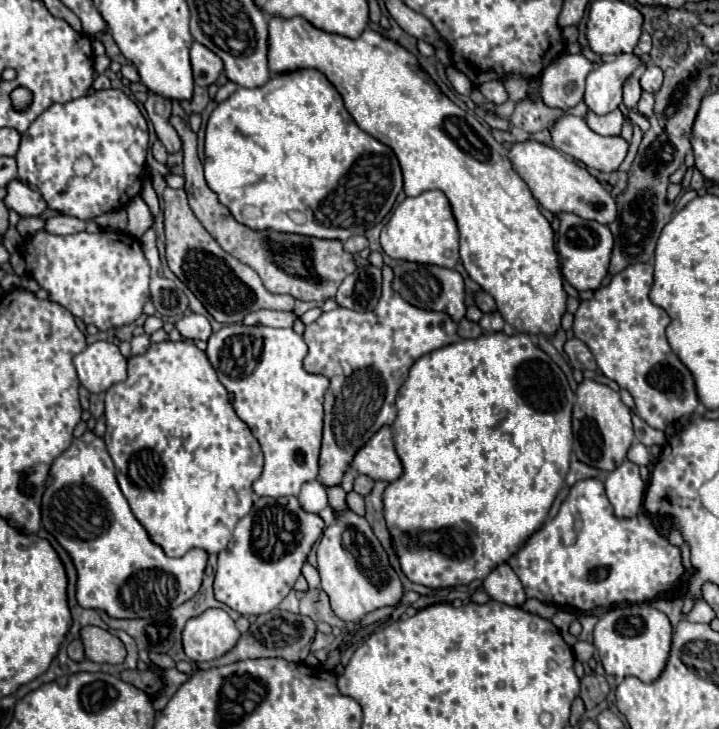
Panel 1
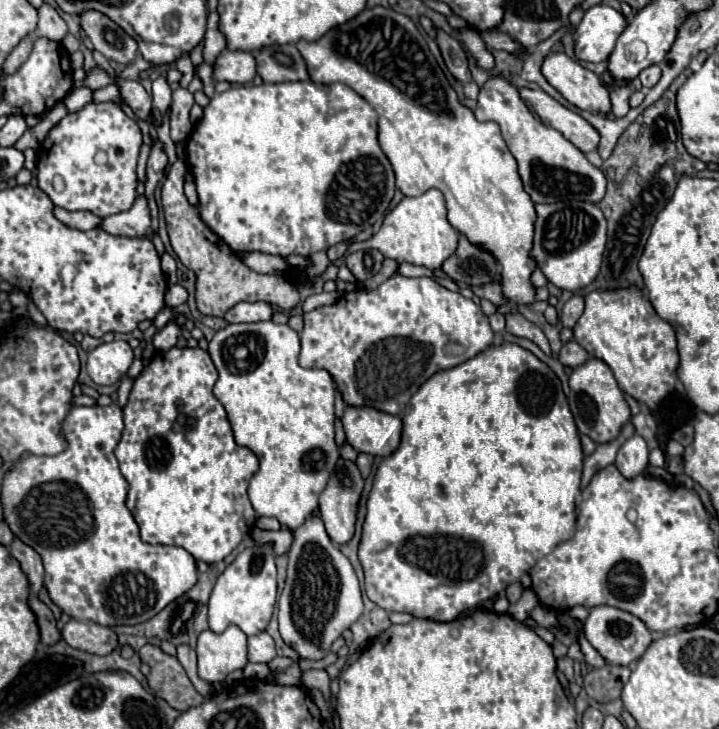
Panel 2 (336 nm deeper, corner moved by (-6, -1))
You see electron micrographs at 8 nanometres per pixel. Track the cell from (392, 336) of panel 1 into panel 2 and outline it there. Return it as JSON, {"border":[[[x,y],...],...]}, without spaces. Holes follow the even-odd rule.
{"border":[[[392,275],[372,291],[356,289],[342,295],[328,307],[318,307],[304,313],[304,329],[300,333],[300,365],[326,369],[334,377],[348,405],[370,405],[402,417],[406,403],[424,381],[442,369],[450,369],[472,359],[490,347],[492,339],[494,333],[488,325],[488,317],[472,299],[442,287],[430,277],[410,279],[404,275]]]}

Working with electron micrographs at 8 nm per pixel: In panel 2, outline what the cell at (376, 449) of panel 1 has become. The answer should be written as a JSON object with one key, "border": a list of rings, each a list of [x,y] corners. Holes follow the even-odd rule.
{"border":[[[348,405],[342,417],[348,443],[356,451],[370,455],[390,455],[400,445],[402,421],[396,415],[382,413],[374,407]]]}

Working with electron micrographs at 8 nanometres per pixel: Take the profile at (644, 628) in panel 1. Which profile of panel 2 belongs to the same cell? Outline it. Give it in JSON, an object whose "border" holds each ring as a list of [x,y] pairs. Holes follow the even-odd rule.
{"border":[[[610,605],[592,607],[588,617],[584,619],[582,631],[584,631],[584,637],[590,641],[590,645],[598,649],[598,653],[602,653],[602,657],[612,665],[630,665],[638,661],[638,657],[642,657],[642,653],[652,643],[650,631],[646,629],[646,625],[642,625],[642,621],[638,621],[638,617],[626,611],[614,609]]]}

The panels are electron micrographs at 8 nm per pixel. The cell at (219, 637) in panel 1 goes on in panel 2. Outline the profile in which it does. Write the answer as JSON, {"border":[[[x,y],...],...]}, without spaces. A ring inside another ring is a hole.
{"border":[[[230,625],[224,633],[202,631],[198,637],[198,675],[208,681],[224,681],[236,669],[244,669],[248,663],[246,657],[246,633],[236,625]]]}

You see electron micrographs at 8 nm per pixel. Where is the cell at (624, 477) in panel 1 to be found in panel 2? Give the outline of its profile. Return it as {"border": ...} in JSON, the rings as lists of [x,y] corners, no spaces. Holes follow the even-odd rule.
{"border":[[[632,435],[618,451],[616,463],[624,477],[636,477],[648,467],[648,447],[640,435]]]}

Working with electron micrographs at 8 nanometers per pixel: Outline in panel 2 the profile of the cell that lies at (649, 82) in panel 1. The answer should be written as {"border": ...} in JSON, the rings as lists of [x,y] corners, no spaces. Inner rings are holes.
{"border":[[[650,65],[650,67],[642,69],[640,75],[638,75],[638,79],[642,81],[642,87],[644,87],[644,89],[654,87],[654,85],[660,81],[660,67],[658,67],[658,65]]]}

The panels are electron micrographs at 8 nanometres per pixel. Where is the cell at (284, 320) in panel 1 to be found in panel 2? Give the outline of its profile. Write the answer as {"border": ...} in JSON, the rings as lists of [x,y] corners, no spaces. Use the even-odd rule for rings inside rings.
{"border":[[[242,303],[242,305],[234,305],[230,311],[226,311],[224,319],[228,323],[268,321],[268,319],[272,319],[272,307],[266,303]]]}

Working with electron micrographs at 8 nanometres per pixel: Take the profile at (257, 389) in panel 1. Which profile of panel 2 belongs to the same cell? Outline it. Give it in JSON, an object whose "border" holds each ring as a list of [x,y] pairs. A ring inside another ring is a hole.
{"border":[[[262,321],[262,323],[238,323],[238,325],[226,325],[224,329],[216,331],[214,339],[208,345],[208,353],[218,369],[218,381],[214,385],[214,397],[224,405],[232,431],[234,431],[234,439],[238,445],[248,447],[260,461],[260,469],[256,471],[256,475],[250,479],[248,485],[248,497],[250,503],[254,507],[254,511],[258,515],[266,515],[266,517],[276,517],[280,521],[280,525],[288,527],[288,529],[296,529],[300,527],[306,517],[310,517],[312,513],[316,513],[318,509],[318,495],[322,493],[322,489],[326,487],[326,481],[330,477],[330,473],[334,471],[336,461],[340,459],[340,451],[338,445],[334,441],[334,381],[330,377],[328,371],[324,369],[304,369],[298,365],[298,355],[300,355],[300,337],[294,329],[290,329],[288,325],[276,325],[272,321]]]}

